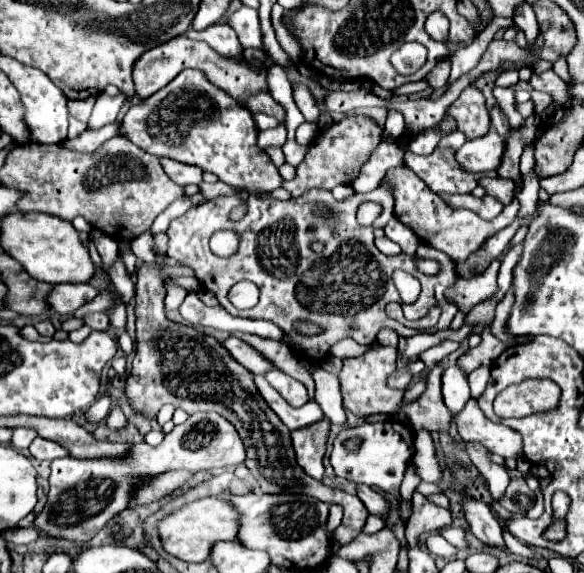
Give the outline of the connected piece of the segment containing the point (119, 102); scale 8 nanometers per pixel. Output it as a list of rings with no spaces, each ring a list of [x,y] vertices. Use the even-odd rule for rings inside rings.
[[[119,92],[117,96],[109,96],[109,94],[99,94],[97,102],[93,106],[93,114],[89,118],[89,126],[105,126],[105,124],[113,124],[117,120],[117,112],[121,110],[121,106],[127,102],[127,94]]]

